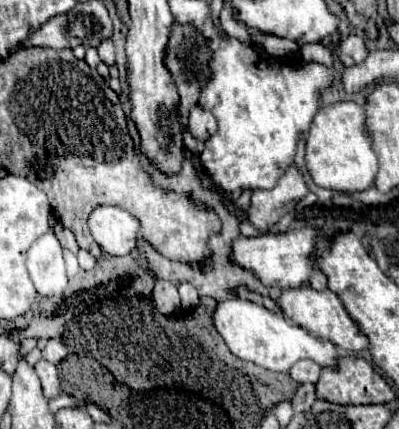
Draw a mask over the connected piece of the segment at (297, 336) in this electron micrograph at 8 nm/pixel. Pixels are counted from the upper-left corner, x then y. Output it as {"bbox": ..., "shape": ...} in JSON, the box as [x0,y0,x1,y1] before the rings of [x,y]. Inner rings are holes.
{"bbox":[213,297,339,371],"shape":[[[231,297],[217,301],[213,325],[225,339],[231,353],[235,353],[239,359],[253,361],[255,365],[269,371],[289,371],[291,365],[297,363],[299,359],[313,359],[321,367],[333,367],[339,359],[339,349],[333,343],[309,335],[299,325],[285,321],[281,313],[273,313],[247,299]]]}

